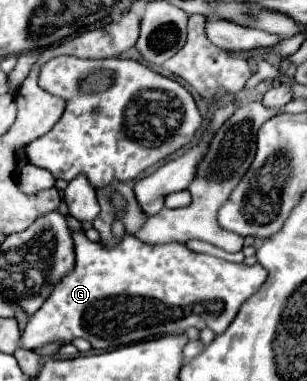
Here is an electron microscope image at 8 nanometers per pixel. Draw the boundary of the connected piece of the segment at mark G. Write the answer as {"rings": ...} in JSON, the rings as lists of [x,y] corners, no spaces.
{"rings":[[[72,231],[74,249],[76,249],[76,267],[74,271],[56,285],[48,301],[34,313],[22,333],[22,347],[36,349],[48,341],[70,343],[74,337],[90,341],[94,349],[122,347],[138,341],[158,339],[164,335],[180,335],[190,327],[212,329],[216,335],[224,333],[228,325],[240,311],[240,305],[256,293],[256,289],[266,281],[266,269],[262,265],[244,265],[216,259],[212,255],[198,255],[186,245],[146,245],[136,237],[122,235],[122,243],[114,249],[106,249],[98,243],[92,243],[84,231]]]}

